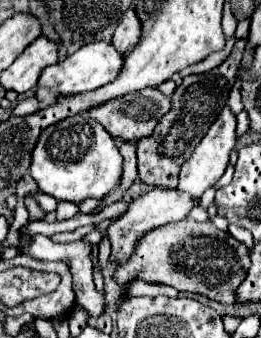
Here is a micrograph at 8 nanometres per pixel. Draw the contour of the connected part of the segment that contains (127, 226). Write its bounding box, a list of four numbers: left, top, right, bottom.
[108,188,200,264]

